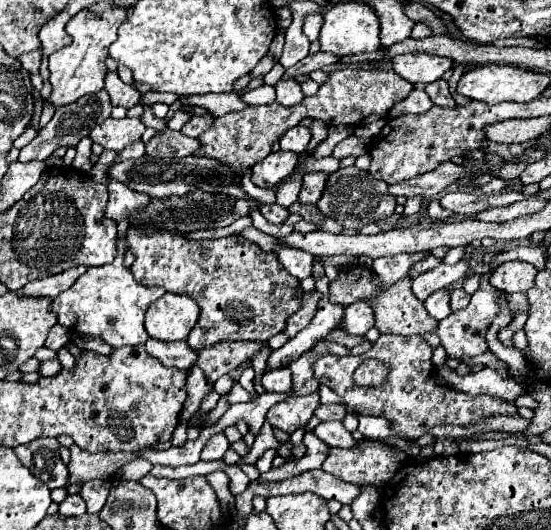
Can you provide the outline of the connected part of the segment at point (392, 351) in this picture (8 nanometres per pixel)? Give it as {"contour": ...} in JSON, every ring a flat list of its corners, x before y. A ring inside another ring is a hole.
{"contour":[[382,334,368,352,360,356,322,356,314,362,314,376,320,384,326,384,332,388,342,402,358,414,368,416,382,416,390,422,390,428,400,438,416,440,424,434,430,434,434,426,438,424,452,424,452,426,474,426,490,416,518,416,518,410,512,402,506,402,502,398,490,396,490,394,478,394,472,396,468,392,454,390,446,384,438,384,436,376,432,374,434,366,428,364,428,358,432,358,432,348,428,342,420,336,394,336,394,334],[366,358,382,360,390,366,390,374,384,384,376,388,360,388,352,382,352,374,358,368,358,364]]}

